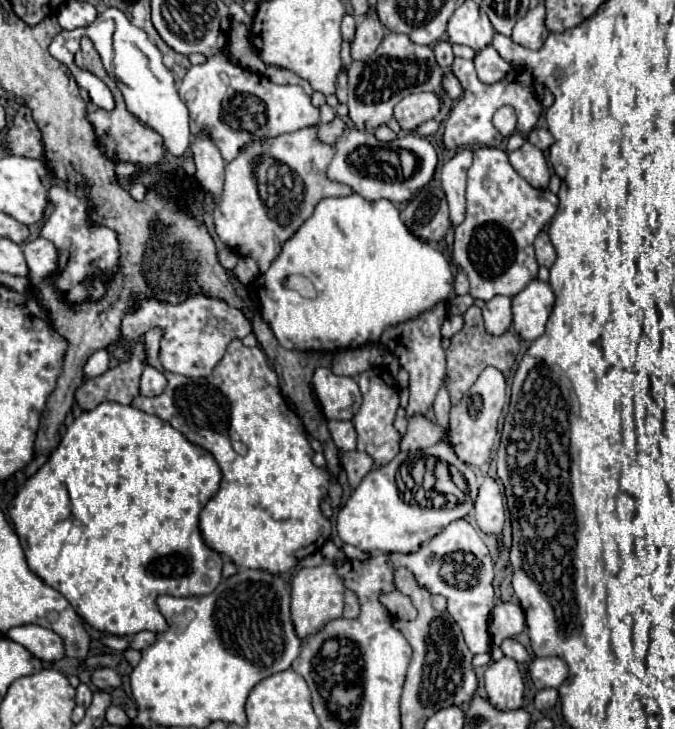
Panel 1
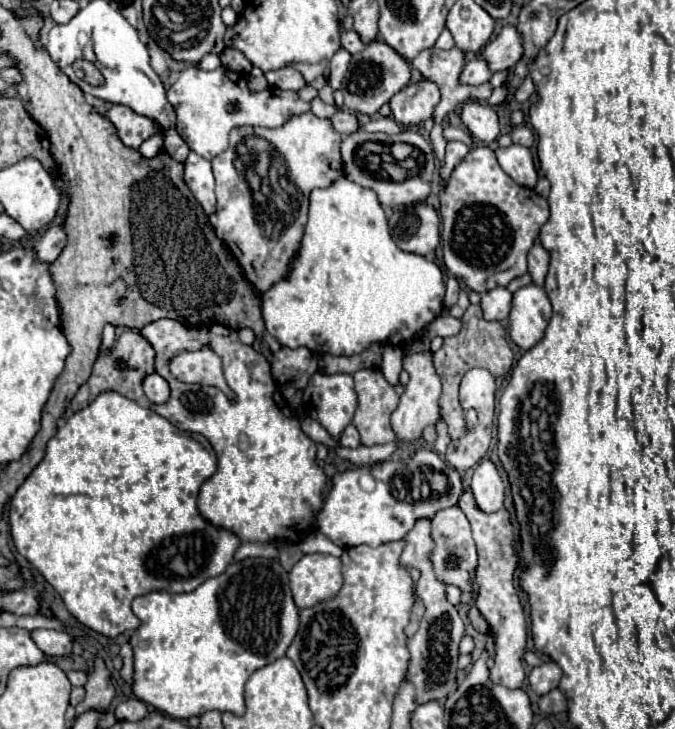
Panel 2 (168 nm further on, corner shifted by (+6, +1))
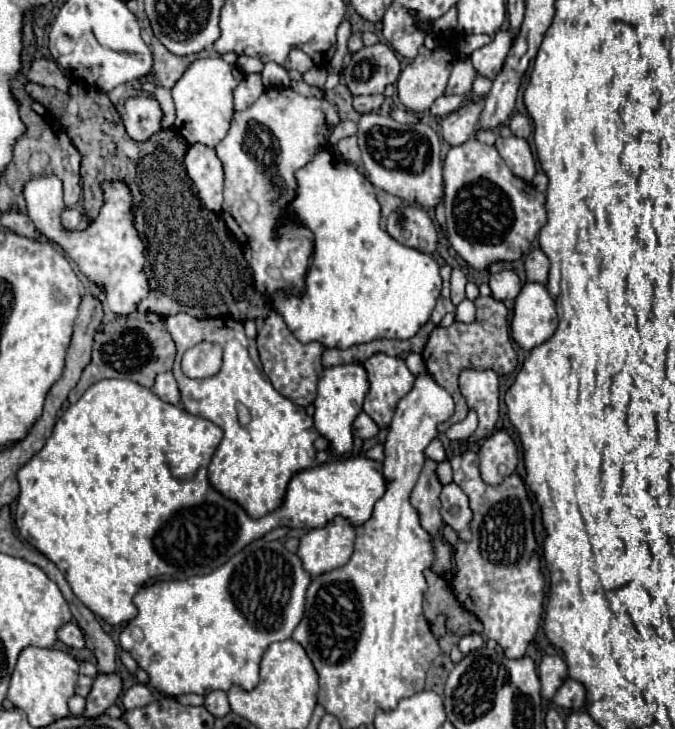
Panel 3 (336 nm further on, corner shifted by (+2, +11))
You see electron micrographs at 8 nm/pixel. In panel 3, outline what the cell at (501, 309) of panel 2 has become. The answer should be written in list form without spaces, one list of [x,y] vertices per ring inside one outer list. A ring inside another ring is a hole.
[[[500,270],[490,276],[490,288],[496,300],[512,300],[518,296],[522,282],[514,270]]]

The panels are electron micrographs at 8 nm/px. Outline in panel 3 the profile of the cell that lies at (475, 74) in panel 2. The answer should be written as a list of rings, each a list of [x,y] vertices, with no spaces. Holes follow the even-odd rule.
[[[460,58],[454,64],[454,68],[452,68],[452,74],[450,74],[450,80],[448,80],[444,96],[452,96],[452,94],[460,94],[462,96],[462,94],[470,92],[474,78],[476,78],[476,70],[472,68],[470,60],[468,58]]]

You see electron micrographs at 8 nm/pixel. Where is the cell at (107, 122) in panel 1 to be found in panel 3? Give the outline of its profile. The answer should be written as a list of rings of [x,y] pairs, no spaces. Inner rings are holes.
[[[134,96],[124,104],[124,126],[134,140],[148,140],[154,132],[160,132],[162,126],[162,108],[152,96]]]

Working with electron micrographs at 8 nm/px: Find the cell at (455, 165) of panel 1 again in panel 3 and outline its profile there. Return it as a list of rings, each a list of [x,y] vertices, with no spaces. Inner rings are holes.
[[[482,100],[466,102],[456,112],[448,114],[442,122],[442,136],[450,146],[460,146],[470,140],[476,132],[478,118],[482,112]]]

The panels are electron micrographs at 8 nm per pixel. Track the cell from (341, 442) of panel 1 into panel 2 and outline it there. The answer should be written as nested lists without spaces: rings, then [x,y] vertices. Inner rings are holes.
[[[352,424],[340,434],[340,444],[342,444],[342,446],[348,446],[348,448],[358,448],[358,446],[360,446],[358,430],[356,430]]]

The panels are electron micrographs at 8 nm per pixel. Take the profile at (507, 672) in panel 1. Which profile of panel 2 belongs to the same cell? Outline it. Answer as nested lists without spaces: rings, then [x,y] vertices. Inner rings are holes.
[[[464,492],[458,504],[472,524],[474,540],[478,546],[478,568],[476,568],[478,596],[474,604],[490,624],[490,634],[496,642],[496,656],[494,656],[494,666],[490,670],[490,682],[502,684],[506,688],[520,688],[524,682],[522,652],[526,646],[526,620],[518,592],[514,588],[514,570],[518,566],[518,554],[514,546],[516,538],[510,524],[510,516],[504,508],[494,514],[484,514],[482,510],[478,510],[472,492]]]

